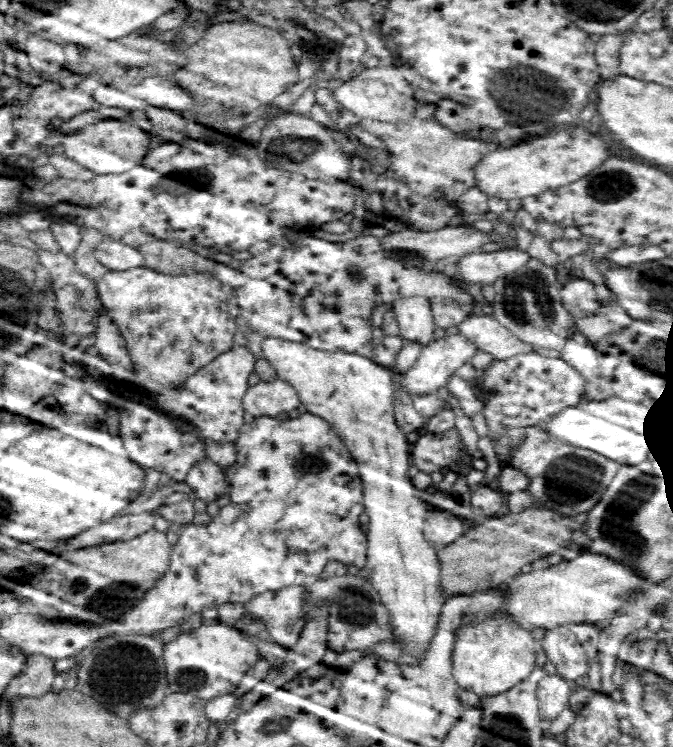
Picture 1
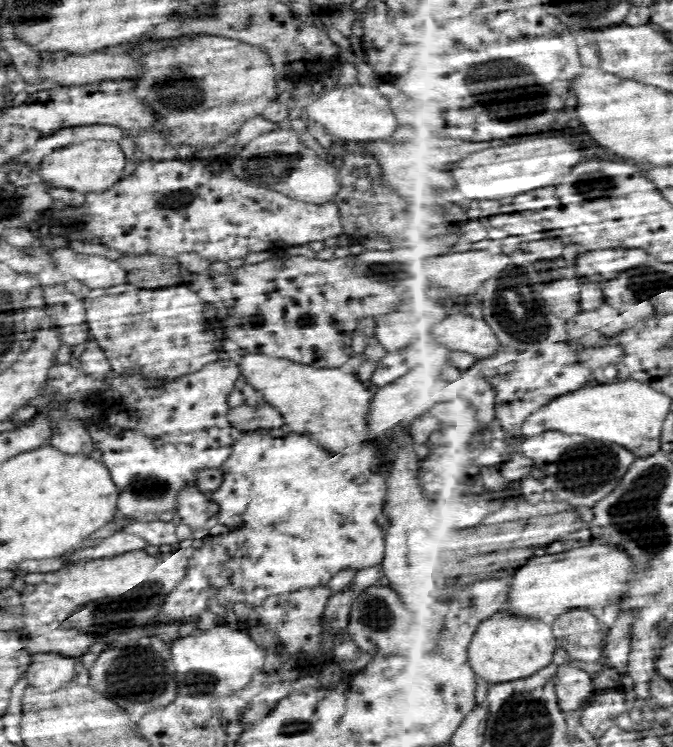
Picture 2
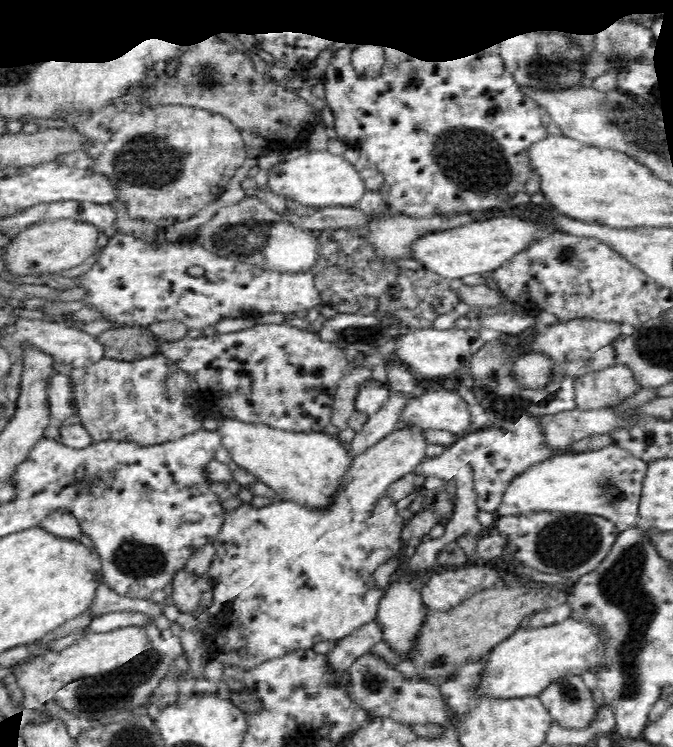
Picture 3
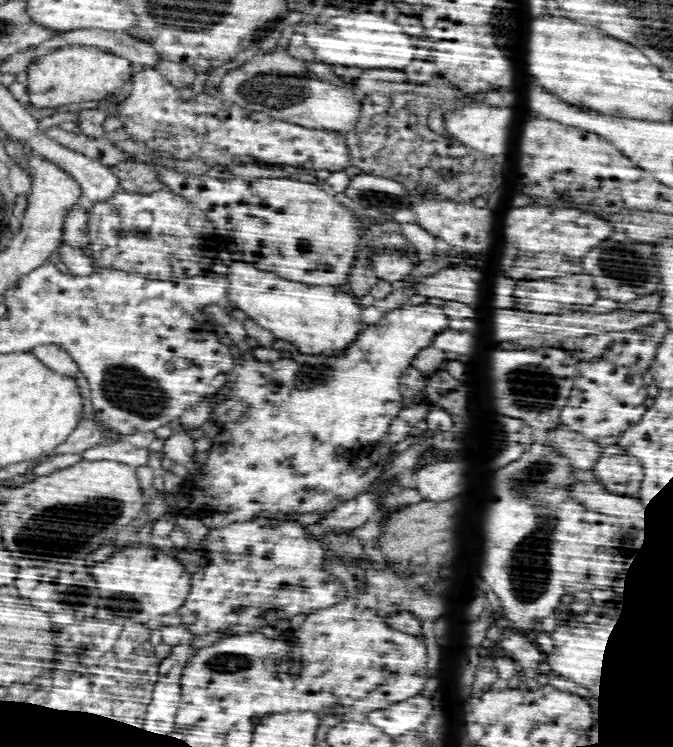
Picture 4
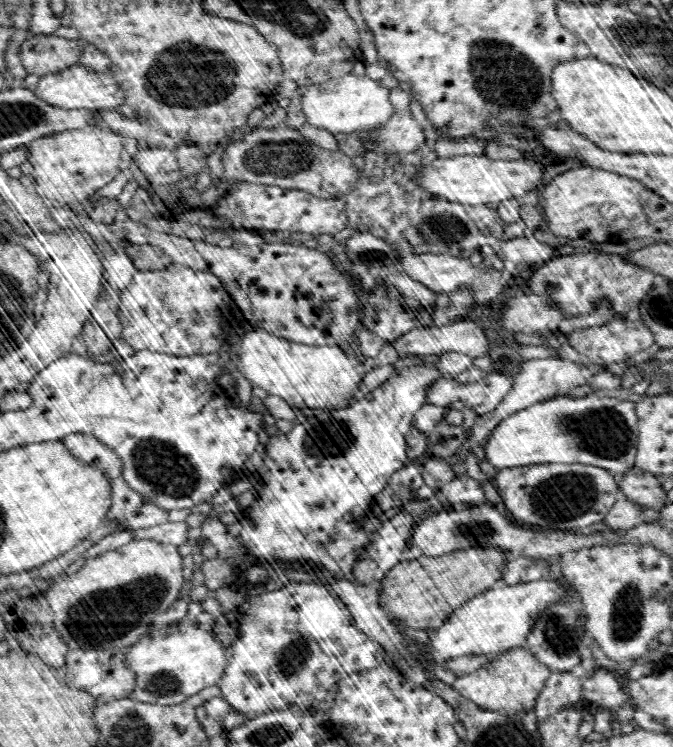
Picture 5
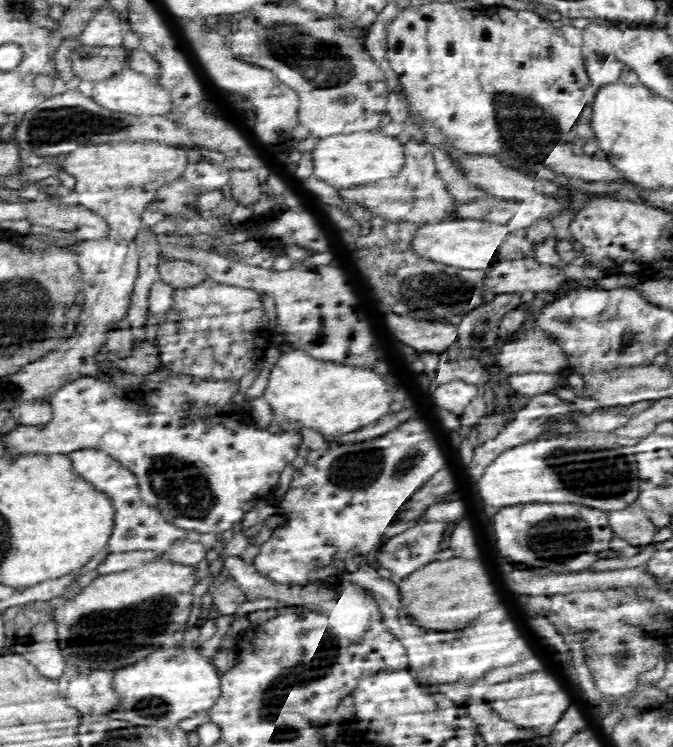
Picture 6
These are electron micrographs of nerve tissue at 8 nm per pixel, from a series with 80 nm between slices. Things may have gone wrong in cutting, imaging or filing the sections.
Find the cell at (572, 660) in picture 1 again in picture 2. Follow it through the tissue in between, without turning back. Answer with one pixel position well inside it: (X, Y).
(579, 632)

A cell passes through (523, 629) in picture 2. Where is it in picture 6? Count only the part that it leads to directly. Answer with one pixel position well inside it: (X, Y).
(537, 700)

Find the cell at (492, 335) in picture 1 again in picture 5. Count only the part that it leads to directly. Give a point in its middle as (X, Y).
(466, 336)

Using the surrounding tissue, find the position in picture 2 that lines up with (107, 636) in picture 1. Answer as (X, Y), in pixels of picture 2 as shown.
(121, 637)

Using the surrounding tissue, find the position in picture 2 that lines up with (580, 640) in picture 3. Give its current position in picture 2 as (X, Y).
(591, 570)

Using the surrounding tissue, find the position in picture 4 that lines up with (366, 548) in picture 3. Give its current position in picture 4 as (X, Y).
(358, 426)

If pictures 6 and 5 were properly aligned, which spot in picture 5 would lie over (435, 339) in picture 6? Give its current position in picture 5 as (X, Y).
(440, 274)

